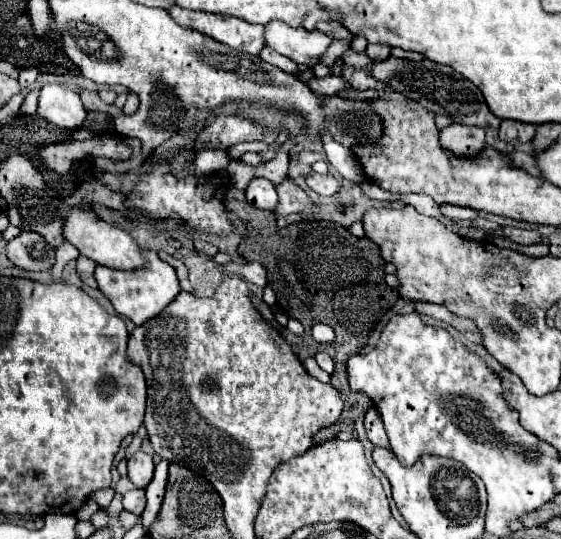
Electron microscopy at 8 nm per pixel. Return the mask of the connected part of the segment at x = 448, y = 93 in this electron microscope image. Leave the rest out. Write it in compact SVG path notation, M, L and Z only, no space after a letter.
M352 49L344 51L342 55L346 65L352 67L372 67L372 77L376 77L378 81L388 83L394 91L406 95L408 99L418 101L422 107L426 107L432 113L442 113L448 119L456 121L456 123L464 123L464 125L478 125L478 127L500 127L500 119L488 109L482 93L478 91L478 87L474 87L470 81L466 81L462 75L458 75L454 69L446 67L446 65L438 65L432 63L428 59L424 61L406 61L406 59L396 59L396 57L388 57L384 61L378 61L376 65L372 65L370 57L366 53L356 53Z

